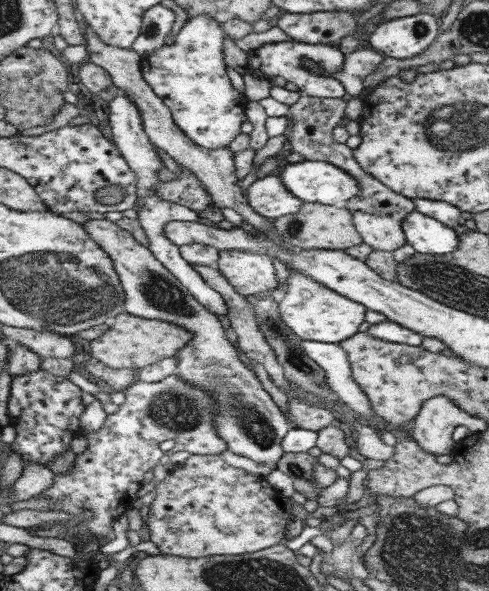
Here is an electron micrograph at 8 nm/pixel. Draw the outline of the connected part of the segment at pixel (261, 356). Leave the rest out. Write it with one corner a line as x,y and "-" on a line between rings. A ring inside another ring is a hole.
195,265
193,267
209,282
209,285
223,295
222,297
226,300
226,305
229,306
229,319
231,321
231,327
237,333
237,347
245,353
246,359
250,359
252,363
258,362
263,365
265,371
267,371
269,378
277,388
281,389
285,393
293,390
291,388
291,381
285,377
285,369
283,365
277,361
277,355
273,351
273,347
269,345
265,334
260,330
258,317
254,305
251,303
250,297
239,293
233,284
229,283
229,279
221,273
221,270
217,266
205,267
205,265

